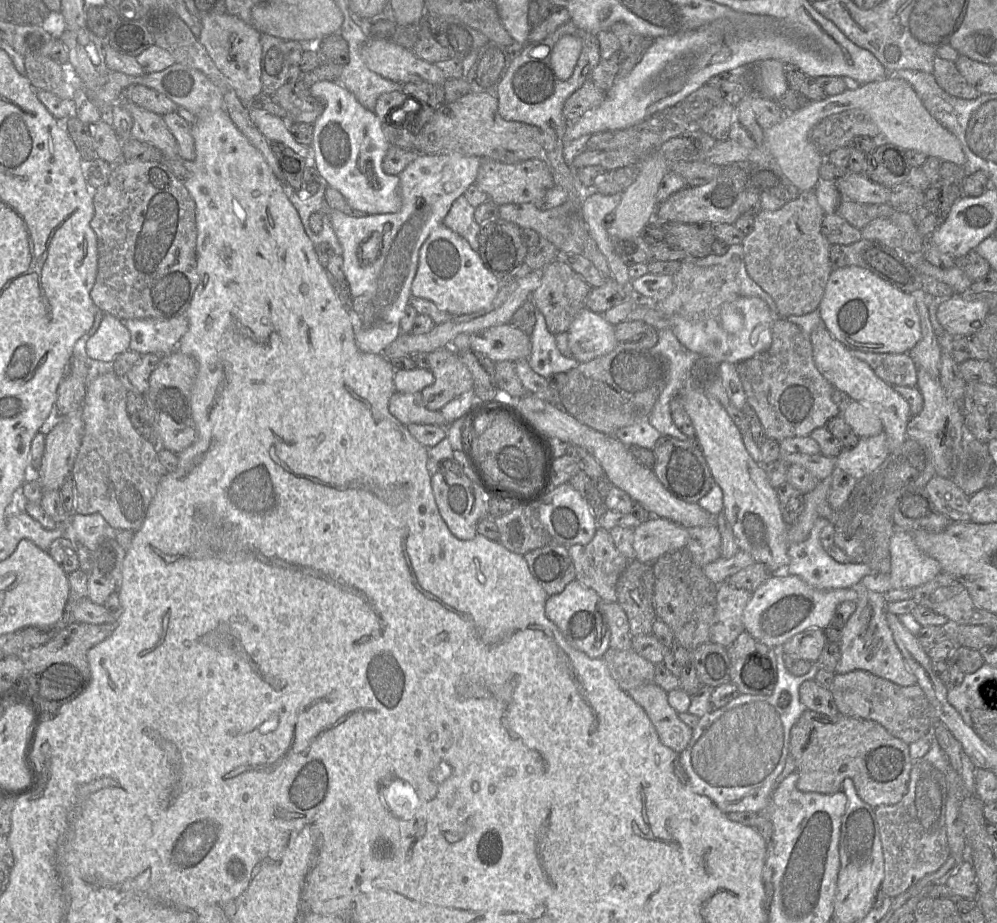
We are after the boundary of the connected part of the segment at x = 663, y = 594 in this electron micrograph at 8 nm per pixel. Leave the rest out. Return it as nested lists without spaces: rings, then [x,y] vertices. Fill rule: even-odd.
[[[685,548],[672,551],[652,563],[655,584],[653,604],[658,619],[672,630],[675,640],[688,651],[710,642],[718,585],[711,582]]]

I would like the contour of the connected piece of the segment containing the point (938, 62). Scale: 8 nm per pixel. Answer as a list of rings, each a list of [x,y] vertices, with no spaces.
[[[936,56],[933,75],[939,86],[952,96],[961,99],[976,99],[981,95],[961,75],[955,62]]]

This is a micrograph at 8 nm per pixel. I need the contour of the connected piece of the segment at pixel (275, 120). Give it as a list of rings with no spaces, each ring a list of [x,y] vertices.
[[[249,109],[254,126],[269,142],[281,142],[306,160],[306,167],[315,167],[314,152],[310,146],[296,142],[288,131],[288,122],[264,110]]]

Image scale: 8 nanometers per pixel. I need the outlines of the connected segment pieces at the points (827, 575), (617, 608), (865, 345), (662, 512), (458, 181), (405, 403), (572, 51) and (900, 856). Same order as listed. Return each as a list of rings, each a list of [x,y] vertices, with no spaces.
[[[819,517],[805,541],[789,545],[789,563],[785,569],[785,573],[797,576],[817,590],[827,591],[851,588],[860,584],[865,576],[873,573],[873,570],[865,563],[838,563],[823,549],[820,533],[828,523],[830,523],[828,517]]]
[[[601,599],[600,612],[608,624],[610,647],[617,650],[633,649],[629,621],[620,604]]]
[[[833,269],[818,307],[822,326],[848,349],[873,353],[909,353],[920,341],[921,325],[915,299],[867,269]]]
[[[534,394],[506,401],[515,410],[525,415],[550,439],[558,439],[563,443],[578,445],[586,449],[602,466],[609,482],[629,494],[633,502],[641,503],[651,515],[668,519],[685,528],[716,525],[715,516],[702,509],[697,503],[687,503],[669,493],[658,481],[653,470],[637,462],[628,447],[613,435],[603,434],[580,423],[560,406],[539,399]]]
[[[419,154],[398,175],[402,206],[396,213],[352,217],[327,208],[327,215],[343,249],[343,270],[351,295],[349,316],[356,345],[362,352],[381,354],[401,334],[400,321],[412,298],[411,285],[418,268],[420,248],[430,233],[442,224],[453,202],[475,183],[479,166],[485,159],[461,154]]]
[[[395,392],[389,401],[389,411],[405,426],[409,424],[431,424],[447,427],[449,424],[440,410],[431,411],[423,403],[420,392]]]
[[[566,35],[559,40],[550,53],[550,64],[560,80],[567,80],[573,73],[582,51],[580,38]]]
[[[918,759],[914,761],[911,768],[908,788],[902,799],[893,805],[874,808],[884,857],[884,878],[880,890],[886,896],[895,898],[904,893],[924,876],[937,871],[949,858],[950,849],[947,843],[945,827],[948,791],[945,774],[931,763]]]

